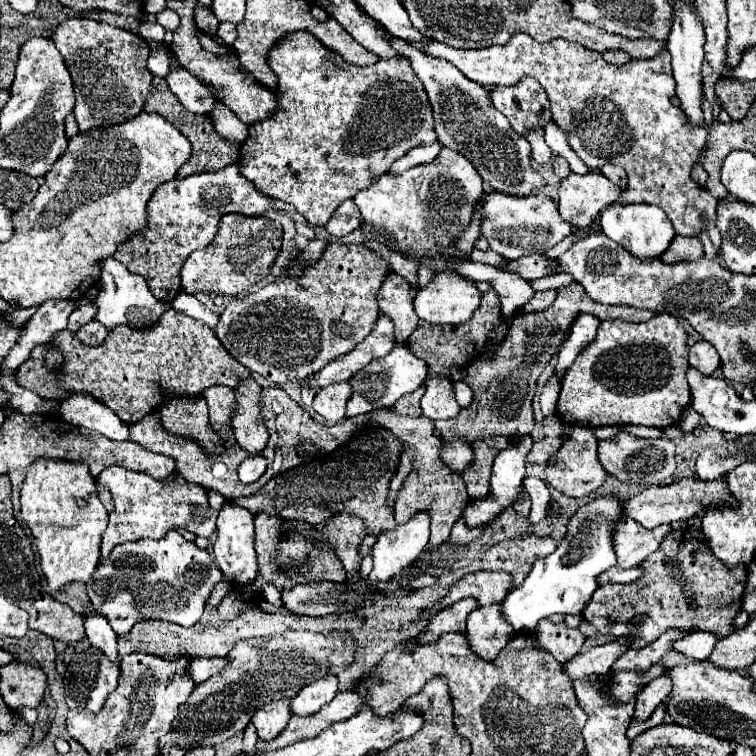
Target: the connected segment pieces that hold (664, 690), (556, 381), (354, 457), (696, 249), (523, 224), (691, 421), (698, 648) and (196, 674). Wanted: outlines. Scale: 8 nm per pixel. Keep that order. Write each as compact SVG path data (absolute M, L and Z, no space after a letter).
M660 674L658 678L654 678L644 690L642 694L638 694L638 702L636 702L636 720L648 720L654 712L654 708L670 694L670 678L666 678L666 674Z
M552 372L552 376L548 378L548 382L546 382L546 386L544 386L542 394L540 394L540 406L542 406L544 416L554 414L558 394L560 394L560 378L558 378L558 374Z
M370 422L366 428L356 430L352 442L340 446L334 454L282 472L254 496L232 502L248 508L252 514L266 512L284 520L296 518L310 524L320 524L336 512L350 512L366 522L368 534L380 534L394 528L394 510L386 506L386 500L390 494L390 480L400 466L402 450L402 442L398 442L394 434L376 422Z
M676 236L674 242L670 244L670 250L666 250L666 254L662 254L660 260L676 264L682 260L696 260L702 254L704 254L702 242L696 236Z
M500 192L484 194L482 198L482 234L490 242L490 248L500 252L504 258L522 258L526 254L544 254L556 240L572 234L574 228L564 222L558 214L558 206L546 196L516 198Z
M688 406L686 410L684 410L684 414L682 414L682 420L680 420L680 428L684 428L686 432L690 432L690 430L694 430L696 426L698 426L698 422L700 422L700 415L696 413L691 406Z
M694 630L694 634L684 636L682 640L678 640L674 644L674 650L682 652L688 658L696 658L696 660L704 660L712 654L714 646L718 644L720 638L714 638L714 634L710 632L698 632Z
M196 658L190 662L190 674L196 682L204 682L206 678L218 674L228 664L226 658Z

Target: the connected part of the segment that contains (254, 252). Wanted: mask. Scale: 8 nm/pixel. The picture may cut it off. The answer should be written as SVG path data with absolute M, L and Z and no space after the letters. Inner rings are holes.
M226 214L220 220L218 232L210 246L204 250L196 250L188 256L182 266L182 290L186 294L198 292L220 292L220 294L238 294L260 282L282 244L282 226L280 222L268 216L242 216L242 214Z

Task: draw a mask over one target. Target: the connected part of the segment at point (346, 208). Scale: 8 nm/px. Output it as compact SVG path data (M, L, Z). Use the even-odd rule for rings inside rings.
M344 200L338 210L332 214L332 218L326 224L326 230L332 236L346 236L348 232L356 230L362 223L362 217L358 214L358 206L354 206L352 200Z

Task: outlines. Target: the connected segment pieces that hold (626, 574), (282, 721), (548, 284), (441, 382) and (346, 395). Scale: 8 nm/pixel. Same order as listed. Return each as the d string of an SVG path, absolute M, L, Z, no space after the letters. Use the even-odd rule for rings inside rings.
M614 566L610 570L606 570L602 576L598 576L598 584L608 584L608 582L620 582L620 584L630 584L634 582L638 576L642 576L642 568L636 566L636 568L620 568L620 566Z
M274 700L266 706L258 706L252 718L252 724L258 730L258 736L270 740L278 736L290 720L290 700Z
M554 274L554 276L546 276L546 278L540 278L540 280L528 280L534 290L546 290L546 288L558 288L558 286L568 286L574 282L574 278L570 278L568 274Z
M428 378L426 394L420 400L422 416L430 420L456 418L460 414L460 404L454 398L454 388L448 378Z
M348 382L330 384L330 386L318 390L318 394L312 402L312 408L324 420L340 422L346 416L346 404L350 400L350 394L352 394L352 388Z

